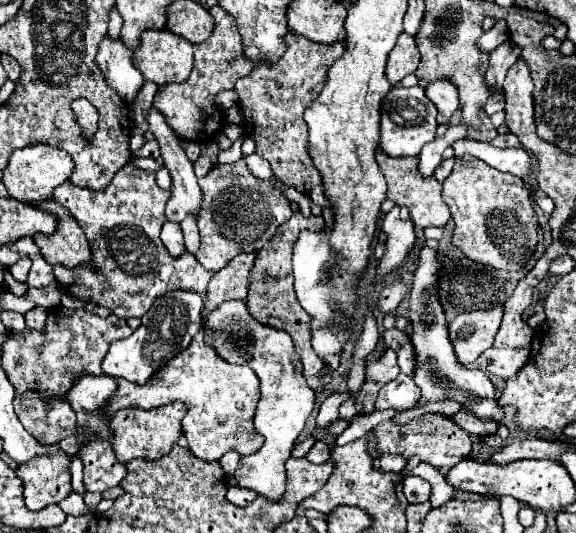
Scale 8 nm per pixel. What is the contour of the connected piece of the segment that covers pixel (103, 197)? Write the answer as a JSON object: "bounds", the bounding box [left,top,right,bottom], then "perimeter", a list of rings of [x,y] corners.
{"bounds":[54,163,214,319],"perimeter":[[[126,163],[122,169],[118,169],[110,185],[100,191],[82,189],[70,181],[60,185],[54,191],[54,201],[68,209],[86,233],[94,263],[92,269],[90,265],[76,269],[64,269],[62,265],[56,265],[54,275],[62,285],[60,289],[84,303],[108,307],[120,319],[142,317],[158,297],[174,289],[194,291],[204,299],[206,285],[214,273],[206,271],[190,253],[170,257],[160,241],[168,197],[170,193],[156,185],[152,171],[144,171],[132,163]]]}

